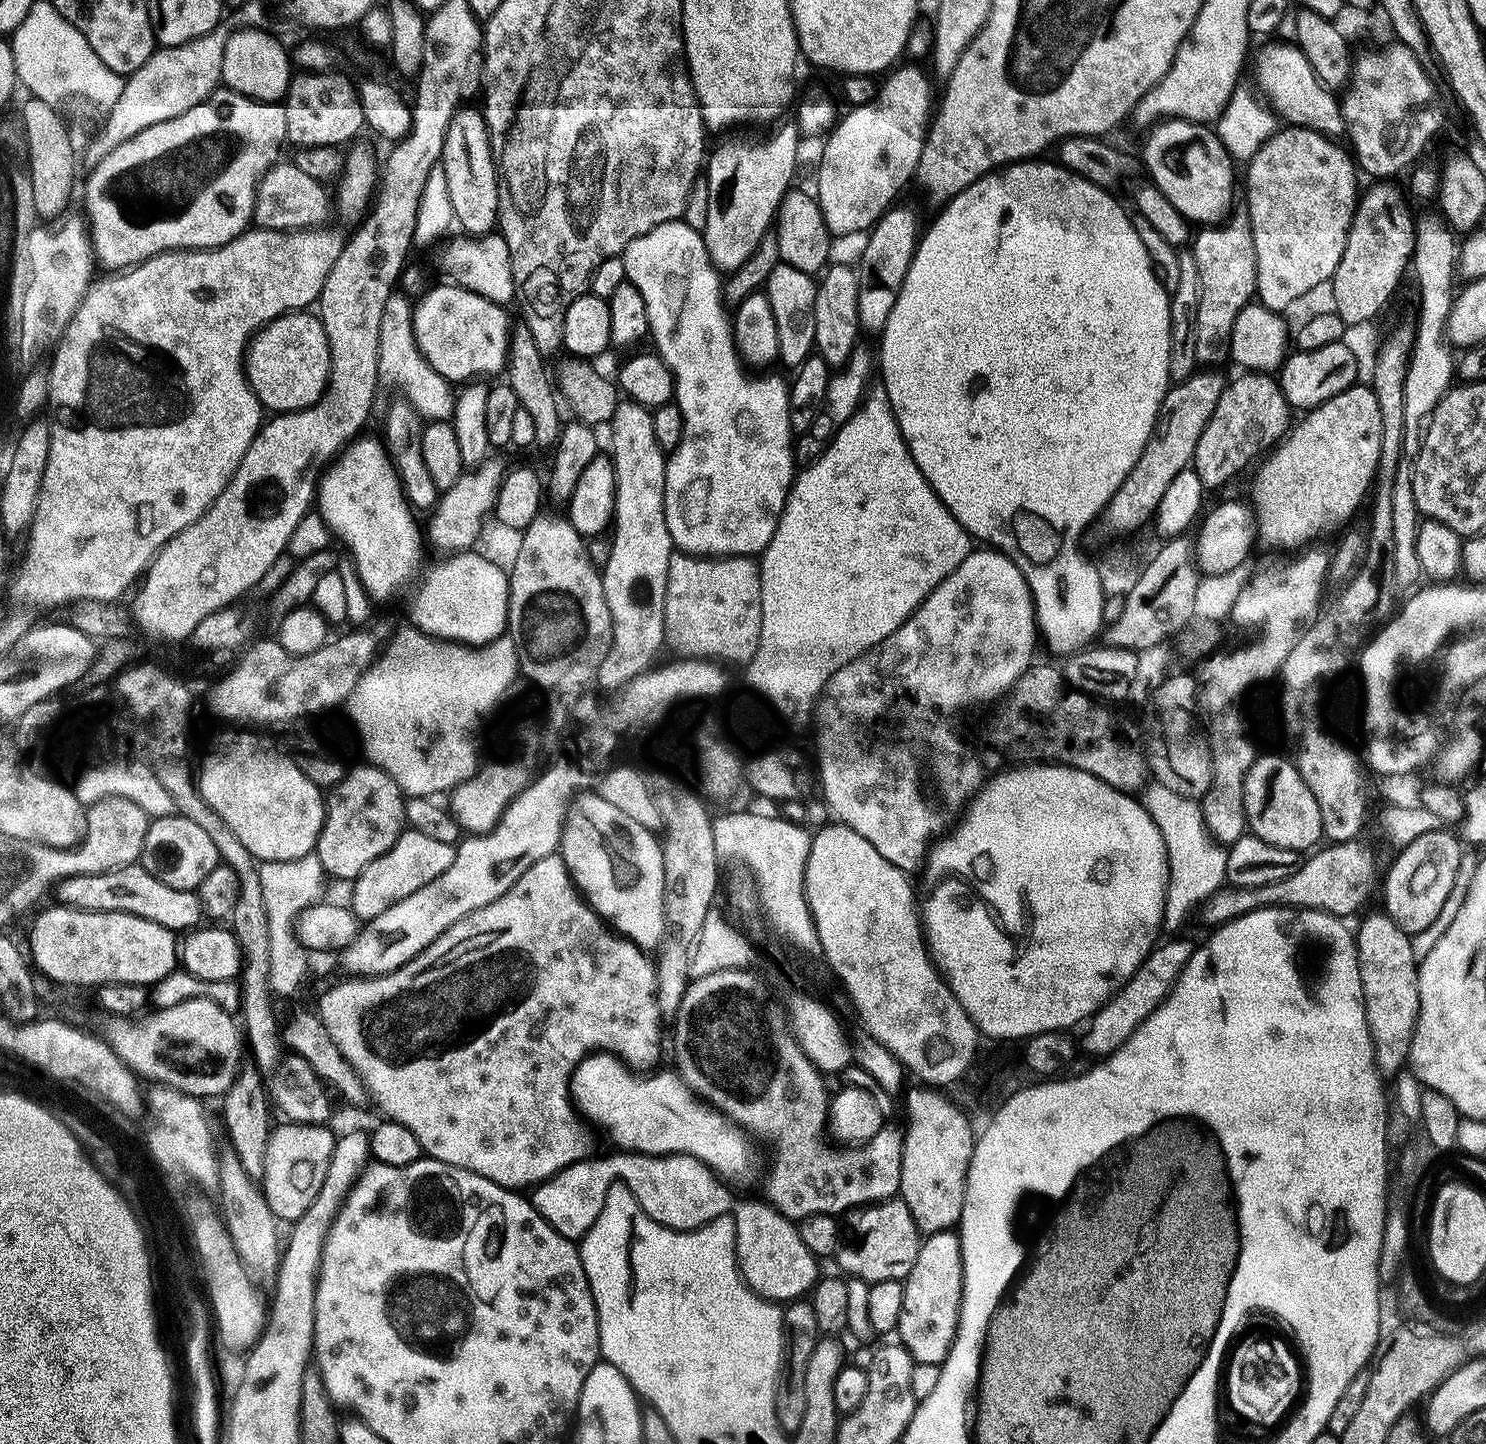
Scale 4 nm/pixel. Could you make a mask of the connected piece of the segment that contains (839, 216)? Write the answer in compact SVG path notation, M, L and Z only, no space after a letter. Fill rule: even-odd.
M910 64L914 66L903 65L899 67L896 71L893 71L885 84L881 85L877 97L863 104L860 107L853 107L851 109L852 113L848 117L841 119L837 123L834 131L827 137L826 143L828 145L824 148L824 161L820 164L820 192L818 191L818 199L820 202L820 209L824 211L824 217L826 218L826 226L832 231L833 237L840 238L840 236L856 236L859 232L864 232L869 228L869 230L875 229L875 226L885 215L887 215L889 208L893 207L897 203L896 200L904 192L904 187L909 183L913 183L916 168L920 164L920 159L922 158L922 150L924 149L924 143L928 140L928 130L931 127L931 121L934 114L934 100L932 104L932 84L928 81L927 76L924 74L923 70L916 67L919 65Z

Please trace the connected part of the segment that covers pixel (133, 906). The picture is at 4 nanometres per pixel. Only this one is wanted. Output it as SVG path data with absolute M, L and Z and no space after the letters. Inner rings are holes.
M139 863L108 873L64 880L56 885L55 895L66 908L77 908L80 912L130 914L146 918L146 922L158 922L158 926L166 926L166 930L177 934L188 934L199 929L205 919L204 908L196 892L174 890L174 886L158 882L158 878L154 878L154 874L147 872Z

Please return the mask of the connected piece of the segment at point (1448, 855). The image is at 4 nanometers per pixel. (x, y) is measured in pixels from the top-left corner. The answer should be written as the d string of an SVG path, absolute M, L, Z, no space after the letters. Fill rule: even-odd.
M1443 829L1431 831L1430 834L1418 838L1410 846L1401 849L1401 852L1397 855L1399 857L1388 872L1385 884L1383 881L1382 890L1384 886L1384 896L1386 898L1385 911L1407 936L1413 937L1425 933L1441 916L1446 902L1453 894L1459 876L1459 868L1464 857L1464 850L1462 850L1461 839L1456 834L1455 837L1448 832L1451 831Z

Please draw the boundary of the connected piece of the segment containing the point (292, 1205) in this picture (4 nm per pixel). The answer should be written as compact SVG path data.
M284 1122L281 1128L271 1129L269 1145L266 1148L265 1178L262 1191L277 1221L295 1222L301 1220L314 1206L326 1178L330 1174L330 1162L338 1139L331 1127L322 1124L294 1124Z

